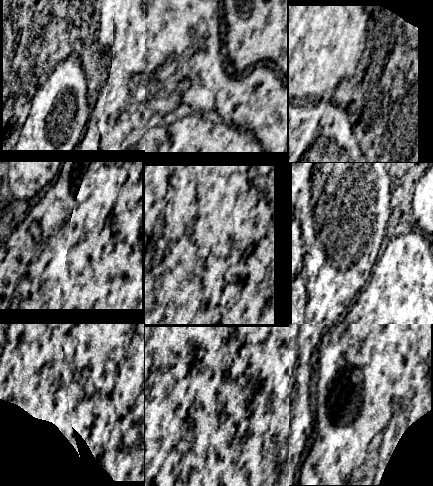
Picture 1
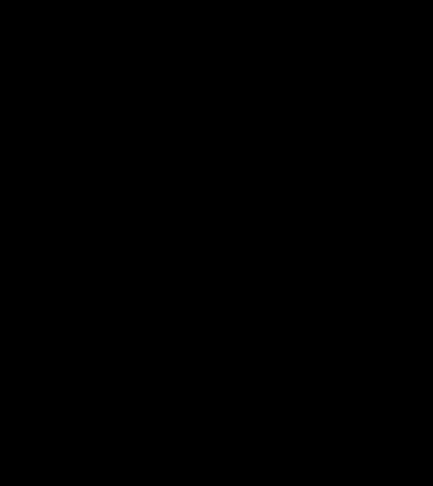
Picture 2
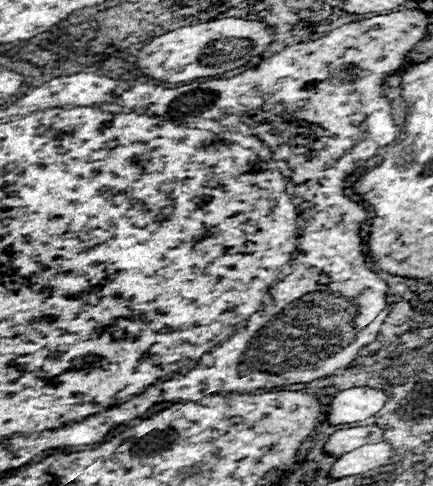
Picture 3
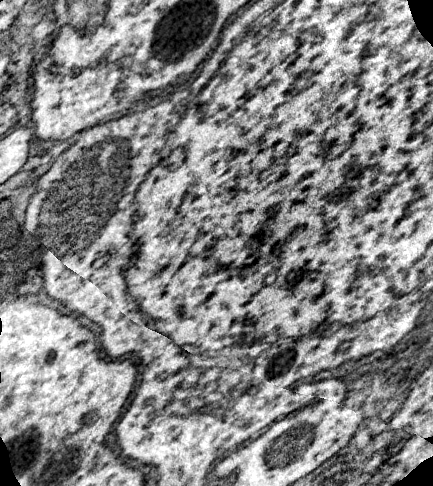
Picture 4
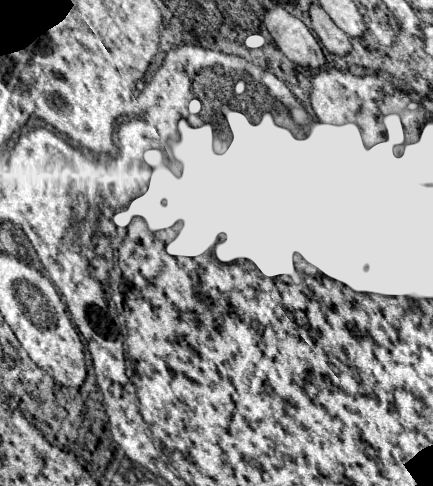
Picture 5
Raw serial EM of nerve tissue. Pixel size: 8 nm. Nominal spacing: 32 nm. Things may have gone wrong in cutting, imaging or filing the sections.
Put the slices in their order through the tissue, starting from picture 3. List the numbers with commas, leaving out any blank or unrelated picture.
3, 1, 5, 4

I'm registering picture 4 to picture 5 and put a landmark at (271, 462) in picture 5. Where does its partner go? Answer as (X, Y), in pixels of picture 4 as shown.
(410, 184)

